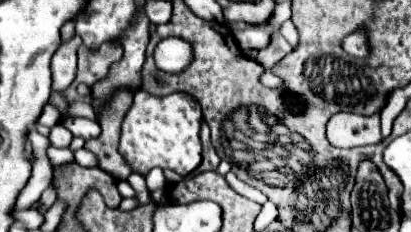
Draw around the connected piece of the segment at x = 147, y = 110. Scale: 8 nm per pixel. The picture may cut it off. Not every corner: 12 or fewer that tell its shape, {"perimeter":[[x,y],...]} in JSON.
{"perimeter":[[187,93],[133,96],[119,153],[133,173],[189,175],[202,110]]}

